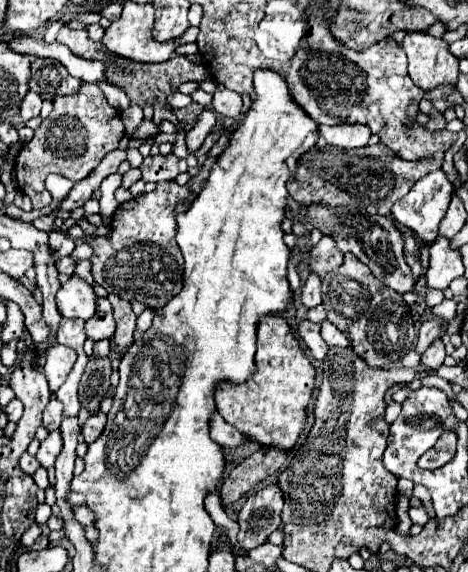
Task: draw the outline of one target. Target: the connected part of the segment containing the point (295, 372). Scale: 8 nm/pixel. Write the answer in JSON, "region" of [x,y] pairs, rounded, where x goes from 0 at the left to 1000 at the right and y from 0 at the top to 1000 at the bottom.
{"region":[[[594,551],[560,554],[551,565],[547,652],[521,673],[491,677],[487,670],[470,670],[457,694],[462,715],[479,736],[500,743],[538,771],[620,788],[654,747],[658,705],[671,684],[671,656],[675,645],[637,603],[620,568]]]}

